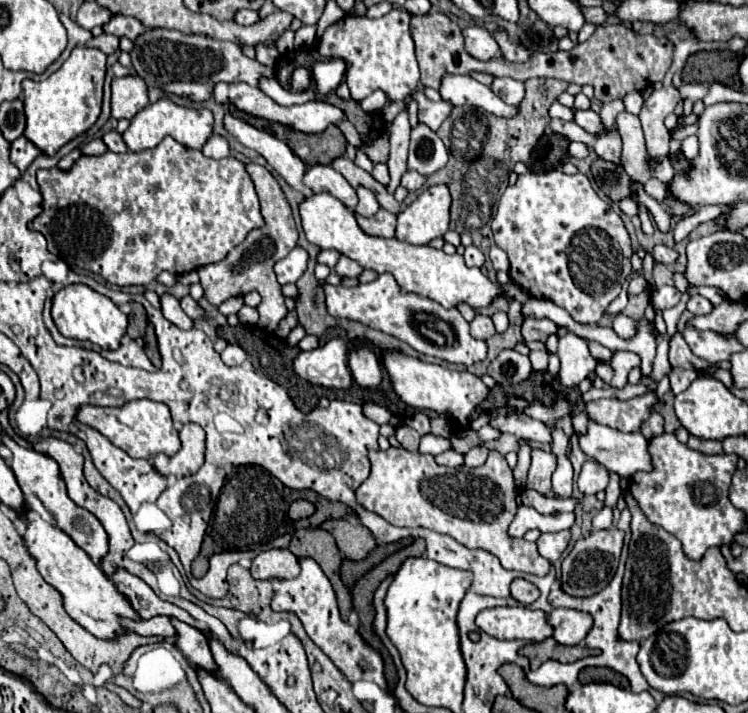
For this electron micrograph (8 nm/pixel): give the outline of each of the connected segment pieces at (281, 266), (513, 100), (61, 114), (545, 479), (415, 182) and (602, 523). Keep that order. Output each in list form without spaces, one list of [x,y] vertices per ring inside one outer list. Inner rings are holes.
[[[297,246],[293,248],[285,258],[281,258],[275,264],[275,276],[279,284],[287,284],[287,282],[297,282],[301,278],[301,274],[307,268],[307,252]]]
[[[495,78],[491,84],[493,92],[507,104],[519,104],[525,96],[525,84],[513,78]]]
[[[77,46],[63,62],[63,66],[49,78],[39,82],[23,80],[23,102],[27,116],[25,136],[35,146],[39,146],[39,150],[53,156],[59,148],[63,148],[67,142],[71,142],[95,124],[101,112],[105,58],[107,56],[101,50]]]
[[[533,448],[531,454],[531,468],[527,478],[527,488],[537,490],[541,494],[551,490],[551,474],[557,468],[557,458],[541,448]]]
[[[407,170],[403,174],[403,178],[401,178],[401,186],[405,186],[409,192],[419,190],[423,184],[425,184],[425,176],[419,174],[419,172],[415,172],[415,170]]]
[[[605,506],[595,518],[593,518],[593,528],[601,530],[601,528],[611,528],[613,526],[613,508]]]

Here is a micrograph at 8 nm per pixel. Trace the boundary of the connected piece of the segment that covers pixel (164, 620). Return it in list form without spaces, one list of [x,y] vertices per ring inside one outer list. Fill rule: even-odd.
[[[153,616],[149,620],[121,618],[121,626],[125,630],[137,632],[141,636],[159,636],[159,638],[173,638],[175,636],[175,628],[171,626],[171,620],[167,616]]]

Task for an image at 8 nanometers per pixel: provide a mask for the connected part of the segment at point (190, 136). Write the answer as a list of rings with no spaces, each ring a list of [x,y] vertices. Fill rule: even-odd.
[[[159,98],[157,102],[145,106],[139,114],[133,116],[131,126],[125,130],[123,138],[125,138],[125,144],[129,146],[129,150],[133,150],[133,152],[155,148],[165,136],[173,136],[179,144],[183,144],[187,148],[201,148],[207,142],[207,138],[211,136],[211,128],[213,128],[211,110],[183,108],[183,106],[177,106],[175,102],[171,102],[169,98]]]

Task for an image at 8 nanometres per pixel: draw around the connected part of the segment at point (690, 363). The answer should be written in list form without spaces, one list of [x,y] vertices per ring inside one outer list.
[[[675,332],[675,334],[671,336],[671,340],[669,340],[668,357],[669,362],[671,362],[673,366],[679,366],[679,368],[707,370],[707,368],[711,368],[711,366],[717,369],[729,369],[731,367],[729,361],[719,362],[719,364],[711,364],[711,362],[707,362],[707,360],[695,356],[695,354],[689,350],[687,342],[683,340],[683,336],[681,336],[679,332]]]

